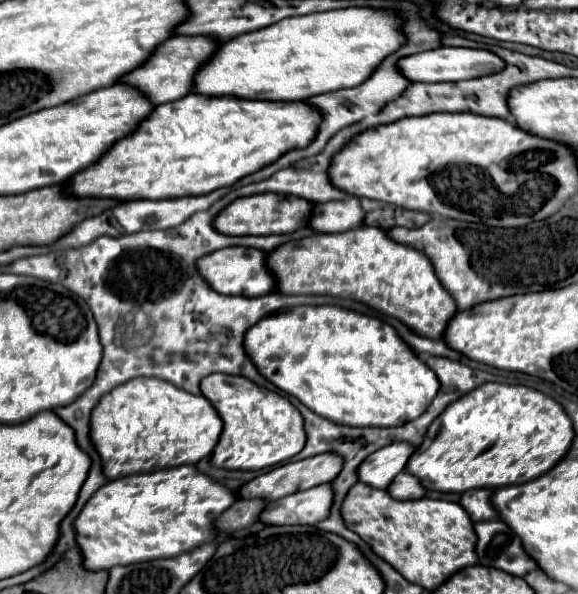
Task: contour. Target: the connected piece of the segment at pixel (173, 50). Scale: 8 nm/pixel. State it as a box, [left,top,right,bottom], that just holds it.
[120,36,218,106]

